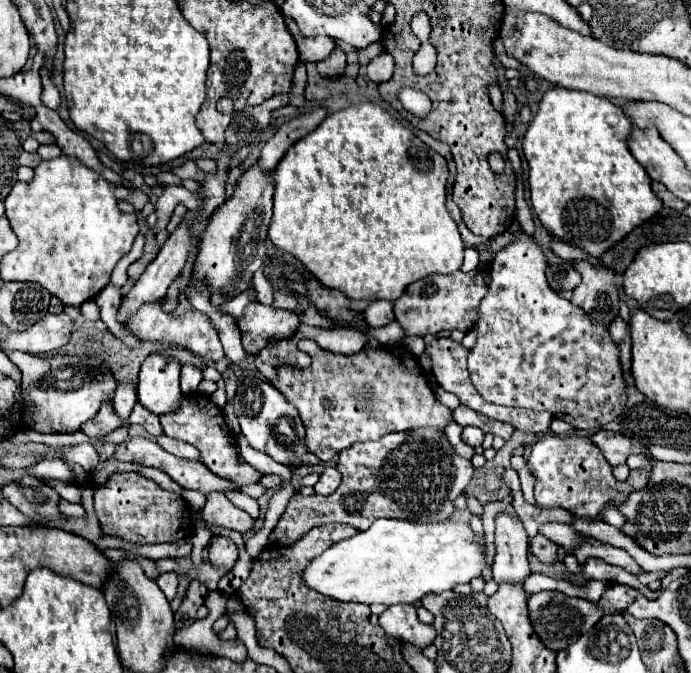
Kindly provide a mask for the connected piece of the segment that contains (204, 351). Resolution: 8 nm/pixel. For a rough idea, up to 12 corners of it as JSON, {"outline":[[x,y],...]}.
{"outline":[[144,304],[132,318],[140,340],[192,350],[222,360],[224,350],[210,320],[190,310],[162,312]]}

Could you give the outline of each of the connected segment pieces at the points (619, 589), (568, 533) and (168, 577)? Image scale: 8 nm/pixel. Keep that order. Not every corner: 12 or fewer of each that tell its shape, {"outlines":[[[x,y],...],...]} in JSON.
{"outlines":[[[612,584],[598,600],[606,614],[624,612],[636,598],[634,588]],[[544,524],[540,534],[550,538],[566,552],[578,542],[568,524]],[[160,574],[156,584],[168,600],[176,596],[178,576]]]}

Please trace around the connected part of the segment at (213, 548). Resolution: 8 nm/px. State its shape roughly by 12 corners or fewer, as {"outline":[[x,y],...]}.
{"outline":[[212,536],[208,544],[214,566],[232,568],[238,546],[230,538]]}

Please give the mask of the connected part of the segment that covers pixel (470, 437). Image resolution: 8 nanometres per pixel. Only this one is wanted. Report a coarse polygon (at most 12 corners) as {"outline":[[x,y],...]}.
{"outline":[[476,426],[462,430],[462,440],[468,446],[480,446],[484,432]]}

